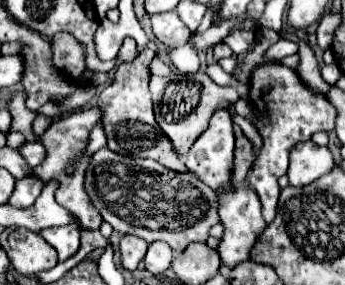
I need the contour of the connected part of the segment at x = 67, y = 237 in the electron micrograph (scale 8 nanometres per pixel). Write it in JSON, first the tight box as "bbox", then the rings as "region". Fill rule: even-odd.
{"bbox":[38,223,80,261],"region":[[[68,223],[64,227],[42,229],[38,233],[58,251],[58,261],[66,261],[80,247],[80,227],[76,223]]]}

